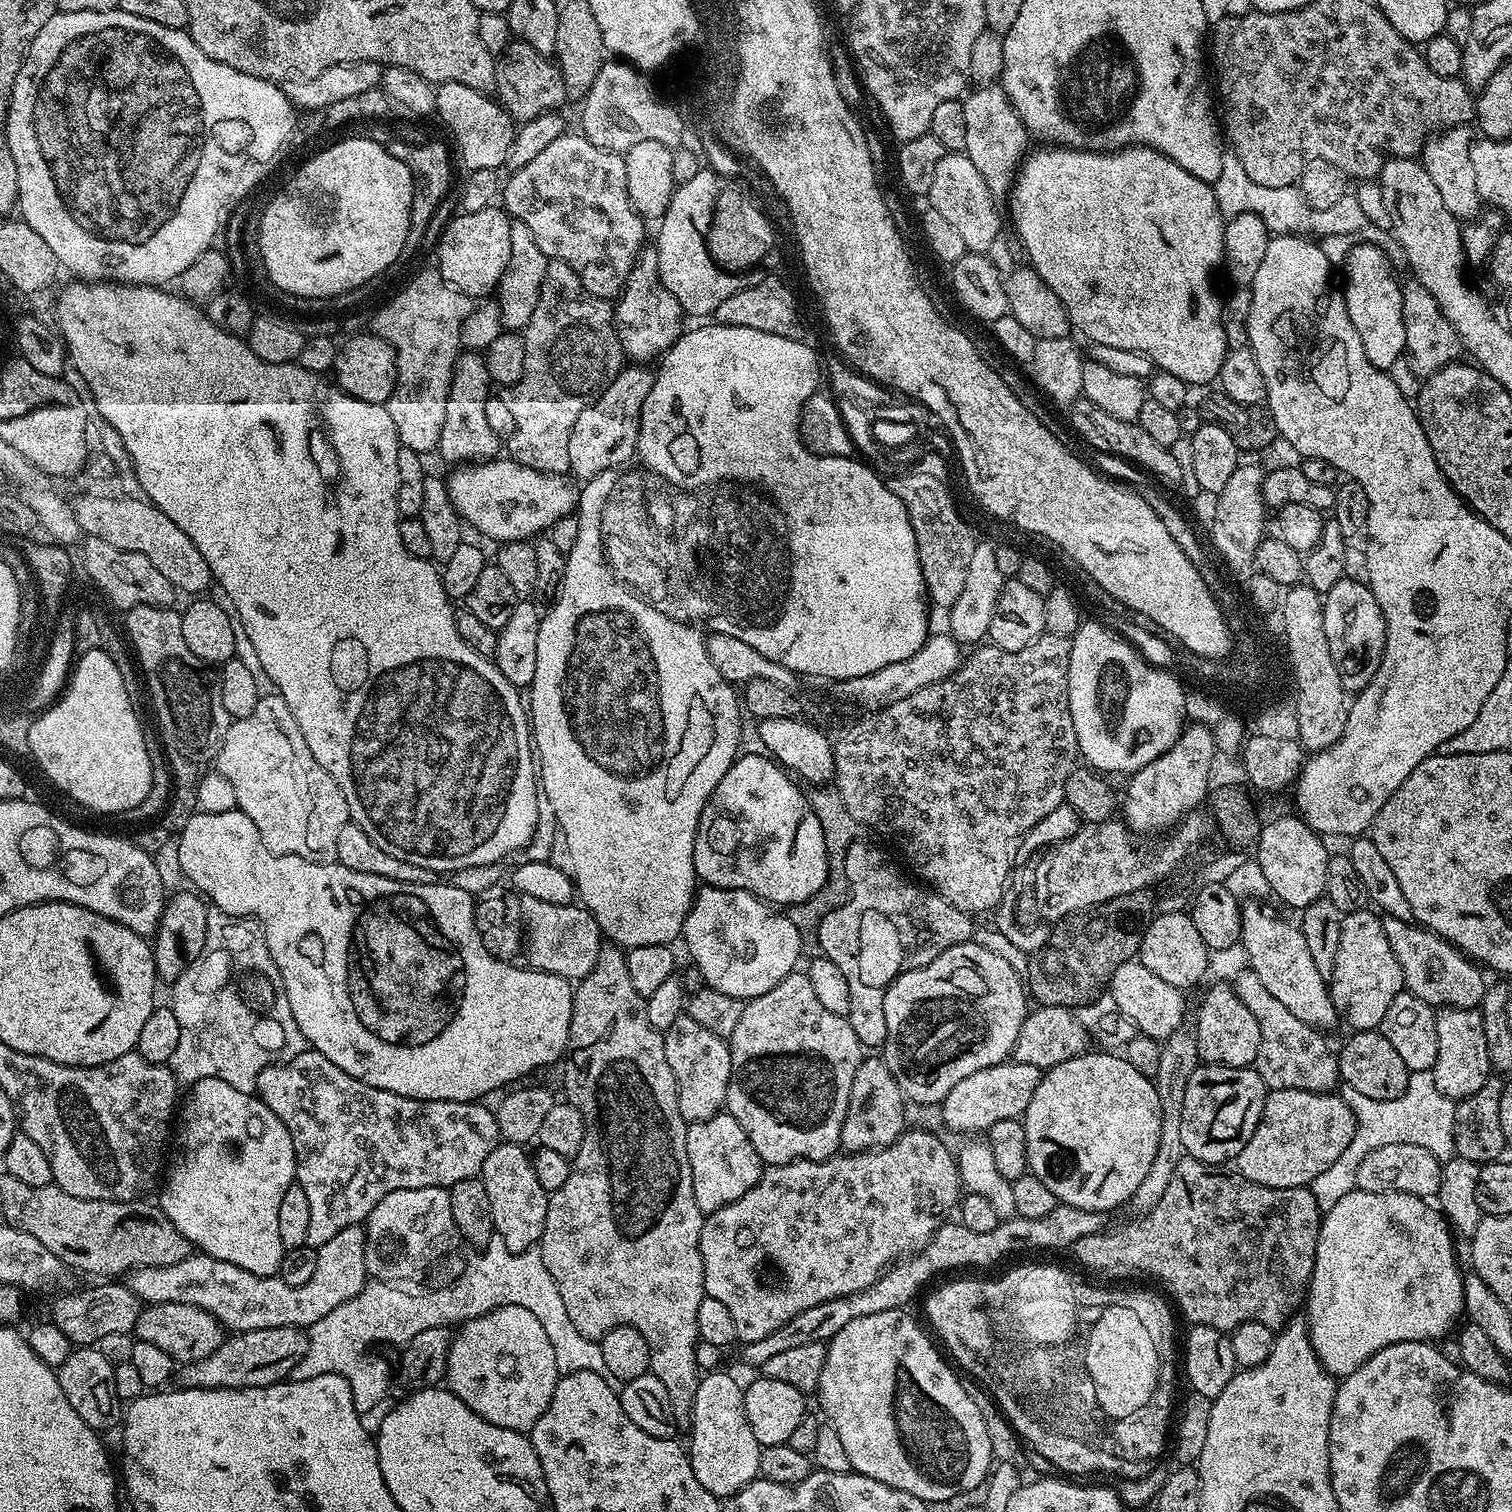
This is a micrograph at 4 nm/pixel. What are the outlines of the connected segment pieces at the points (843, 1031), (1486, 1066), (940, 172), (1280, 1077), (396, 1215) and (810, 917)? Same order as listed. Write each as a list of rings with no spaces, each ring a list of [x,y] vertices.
[[[794,970],[778,986],[747,1001],[730,1037],[732,1073],[726,1111],[746,1130],[765,1165],[795,1160],[829,1160],[841,1151],[842,1122],[848,1113],[850,1086],[862,1059],[862,1046],[845,1017],[830,1014],[818,1002],[807,975]]]
[[[1441,1008],[1436,1013],[1438,1026],[1438,1058],[1431,1073],[1434,1086],[1454,1101],[1465,1100],[1486,1086],[1490,1079],[1492,1063],[1486,1050],[1486,1030],[1482,1026],[1479,1011],[1474,1008]]]
[[[963,152],[944,155],[942,162],[938,162],[934,183],[930,186],[926,200],[931,208],[942,214],[942,218],[946,218],[946,222],[950,222],[950,226],[954,226],[954,230],[958,230],[958,235],[969,253],[991,253],[991,248],[1000,236],[1000,214],[996,210],[998,200],[986,186],[986,178],[978,174],[978,169],[968,156]]]
[[[1243,970],[1234,979],[1234,987],[1238,998],[1246,1002],[1250,1014],[1258,1018],[1260,1045],[1255,1062],[1256,1073],[1262,1078],[1265,1089],[1271,1090],[1306,1090],[1307,1092],[1332,1092],[1340,1080],[1340,1071],[1336,1065],[1337,1053],[1328,1049],[1321,1033],[1294,1018],[1266,986],[1262,986],[1262,978],[1250,970]]]
[[[419,1188],[418,1190],[394,1190],[374,1206],[364,1221],[364,1257],[369,1277],[376,1282],[404,1282],[416,1280],[435,1260],[440,1260],[458,1241],[454,1210],[450,1210],[450,1194],[447,1188]]]
[[[814,788],[809,791],[809,804],[818,818],[819,825],[822,826],[824,840],[827,842],[828,848],[828,872],[827,882],[824,883],[821,890],[810,897],[803,900],[802,903],[791,905],[786,912],[786,915],[799,933],[804,934],[804,931],[811,931],[815,921],[826,914],[832,913],[834,909],[840,909],[849,901],[849,879],[846,875],[846,850],[849,845],[855,843],[861,837],[862,826],[857,822],[849,810],[842,802],[839,793],[824,791],[824,788]]]

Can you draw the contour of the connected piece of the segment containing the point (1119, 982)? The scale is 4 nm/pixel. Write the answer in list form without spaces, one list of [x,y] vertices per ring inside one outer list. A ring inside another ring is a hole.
[[[1139,959],[1122,962],[1118,970],[1114,970],[1110,995],[1116,1003],[1116,1011],[1136,1027],[1141,1036],[1149,1036],[1161,1042],[1167,1040],[1170,1034],[1181,1031],[1184,1020],[1184,996],[1181,989],[1170,986],[1170,982],[1162,982],[1158,974],[1146,970]]]

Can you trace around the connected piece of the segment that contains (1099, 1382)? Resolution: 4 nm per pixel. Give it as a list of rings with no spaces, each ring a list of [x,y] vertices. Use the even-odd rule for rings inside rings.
[[[1124,1307],[1112,1308],[1112,1312],[1104,1312],[1104,1320],[1097,1325],[1094,1344],[1088,1344],[1088,1364],[1092,1364],[1092,1376],[1096,1376],[1096,1392],[1100,1392],[1100,1404],[1108,1408],[1108,1412],[1132,1412],[1132,1408],[1143,1406],[1148,1400],[1148,1392],[1152,1392],[1152,1380],[1156,1380],[1156,1367],[1160,1365],[1158,1352],[1154,1350],[1153,1341],[1148,1331],[1136,1324],[1136,1316],[1132,1312],[1124,1312]]]

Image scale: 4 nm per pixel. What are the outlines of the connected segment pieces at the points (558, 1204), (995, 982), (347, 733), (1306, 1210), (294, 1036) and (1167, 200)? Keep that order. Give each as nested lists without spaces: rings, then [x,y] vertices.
[[[601,947],[598,962],[590,974],[575,985],[572,994],[572,1018],[570,1020],[570,1034],[564,1064],[564,1092],[567,1103],[573,1104],[584,1119],[584,1137],[582,1146],[576,1156],[571,1157],[572,1169],[570,1178],[566,1178],[566,1186],[554,1190],[548,1197],[546,1210],[546,1226],[542,1230],[542,1238],[538,1251],[546,1270],[550,1270],[550,1278],[558,1286],[558,1294],[562,1294],[562,1302],[566,1302],[566,1314],[570,1314],[570,1322],[582,1330],[591,1340],[599,1341],[610,1330],[618,1326],[634,1326],[652,1351],[651,1375],[666,1386],[666,1394],[670,1394],[670,1406],[674,1406],[676,1427],[688,1430],[692,1427],[692,1407],[694,1394],[698,1394],[701,1371],[696,1361],[696,1346],[700,1340],[698,1334],[698,1306],[704,1297],[704,1267],[700,1253],[700,1235],[704,1225],[705,1213],[700,1211],[698,1202],[694,1202],[694,1186],[692,1185],[692,1171],[690,1158],[686,1154],[686,1134],[688,1124],[678,1110],[678,1090],[674,1070],[670,1070],[670,1062],[666,1062],[664,1037],[662,1033],[650,1024],[648,1005],[645,997],[634,990],[630,983],[630,970],[626,970],[626,955],[619,947]]]
[[[976,943],[950,946],[950,950],[938,954],[934,962],[901,972],[884,991],[886,1042],[882,1058],[890,1066],[890,1074],[894,1074],[898,1086],[909,1100],[940,1104],[946,1094],[950,1094],[950,1090],[962,1082],[962,1078],[970,1078],[970,1074],[978,1070],[1005,1063],[1011,1057],[1014,1042],[1018,1042],[1018,1030],[1022,1030],[1024,1017],[1030,1011],[1025,981],[1006,957],[999,956],[984,944]]]
[[[72,283],[76,284],[68,284],[61,290],[60,301],[56,304],[56,320],[60,323],[58,332],[63,339],[66,356],[71,367],[76,369],[88,384],[90,400],[96,403],[93,404],[94,410],[107,422],[110,422],[114,426],[114,430],[121,435],[122,442],[125,443],[125,448],[132,460],[132,471],[135,472],[140,483],[141,493],[155,508],[162,510],[162,514],[166,514],[166,518],[174,521],[188,535],[190,542],[194,542],[194,546],[198,546],[202,558],[206,558],[212,571],[213,581],[218,588],[220,584],[219,591],[230,598],[234,615],[242,618],[242,626],[246,626],[246,635],[250,637],[250,643],[254,645],[254,651],[258,654],[258,662],[262,662],[262,670],[266,670],[266,674],[274,682],[277,693],[286,702],[286,706],[290,706],[290,714],[294,714],[294,718],[298,722],[298,730],[302,730],[302,738],[306,738],[306,746],[310,746],[310,754],[314,754],[318,766],[322,766],[322,770],[326,770],[330,774],[330,778],[334,778],[338,790],[342,790],[342,798],[346,798],[351,823],[362,826],[362,830],[366,830],[370,842],[374,842],[374,846],[380,847],[381,850],[386,850],[386,854],[390,854],[394,858],[402,858],[402,862],[414,862],[414,866],[426,866],[441,874],[462,870],[466,866],[486,866],[490,862],[498,862],[502,858],[506,858],[506,854],[519,852],[521,848],[525,848],[530,842],[530,838],[534,834],[534,826],[538,822],[538,802],[541,799],[538,795],[538,768],[534,763],[534,741],[530,735],[530,716],[526,711],[525,701],[524,704],[520,701],[521,693],[513,684],[506,682],[506,678],[502,678],[495,663],[489,657],[482,656],[470,646],[466,646],[466,642],[462,642],[456,629],[454,604],[449,600],[446,590],[442,586],[437,565],[410,554],[402,542],[400,533],[402,517],[398,510],[398,450],[402,445],[398,438],[398,430],[394,430],[394,421],[390,419],[387,407],[383,404],[362,402],[358,398],[347,396],[335,383],[327,384],[324,381],[327,379],[323,375],[308,372],[300,367],[299,363],[271,364],[258,358],[254,354],[254,350],[250,350],[247,339],[214,326],[214,322],[210,322],[207,311],[203,307],[197,306],[191,300],[184,299],[175,291],[172,291],[173,293],[164,292],[168,290],[150,284]]]
[[[1185,1155],[1184,1159],[1174,1166],[1174,1174],[1166,1185],[1166,1191],[1162,1198],[1154,1207],[1148,1209],[1146,1214],[1137,1215],[1136,1220],[1129,1224],[1124,1224],[1121,1228],[1109,1227],[1107,1230],[1096,1232],[1086,1238],[1078,1238],[1070,1249],[1070,1255],[1081,1264],[1088,1272],[1097,1272],[1100,1276],[1105,1276],[1108,1282],[1144,1282],[1153,1276],[1159,1287],[1166,1293],[1167,1299],[1178,1309],[1179,1315],[1184,1315],[1189,1325],[1195,1326],[1201,1324],[1207,1328],[1213,1328],[1225,1334],[1231,1333],[1232,1329],[1237,1328],[1242,1322],[1262,1322],[1262,1326],[1273,1330],[1283,1329],[1288,1323],[1292,1312],[1296,1307],[1301,1307],[1305,1299],[1308,1285],[1312,1278],[1312,1271],[1316,1265],[1316,1239],[1320,1233],[1320,1222],[1322,1213],[1320,1207],[1316,1204],[1316,1199],[1312,1193],[1311,1187],[1303,1188],[1271,1188],[1270,1186],[1258,1186],[1246,1178],[1242,1178],[1235,1171],[1217,1170],[1211,1164],[1203,1164],[1201,1160],[1195,1160],[1193,1156]]]
[[[216,910],[208,917],[206,940],[198,958],[171,985],[170,1007],[178,1018],[178,1050],[174,1050],[170,1067],[181,1085],[197,1084],[202,1078],[213,1076],[222,1082],[230,1082],[234,1090],[256,1092],[256,1075],[268,1065],[292,1060],[306,1051],[302,1030],[294,1022],[290,1002],[278,966],[270,958],[270,950],[264,941],[264,930],[251,918],[228,916]]]
[[[1133,146],[1118,152],[1096,153],[1079,149],[1041,148],[1038,152],[1029,151],[1025,155],[1018,175],[1007,197],[1008,212],[1012,215],[1012,224],[1020,235],[1020,244],[1028,255],[1027,263],[1039,274],[1042,282],[1062,298],[1066,314],[1072,320],[1072,327],[1092,344],[1118,346],[1118,350],[1134,350],[1146,354],[1159,371],[1169,372],[1190,386],[1208,384],[1217,379],[1222,370],[1224,357],[1230,349],[1224,336],[1224,318],[1221,297],[1212,293],[1212,271],[1221,267],[1224,260],[1224,227],[1226,217],[1220,212],[1216,201],[1216,189],[1213,185],[1194,178],[1178,162],[1166,158],[1160,152],[1147,146]]]

